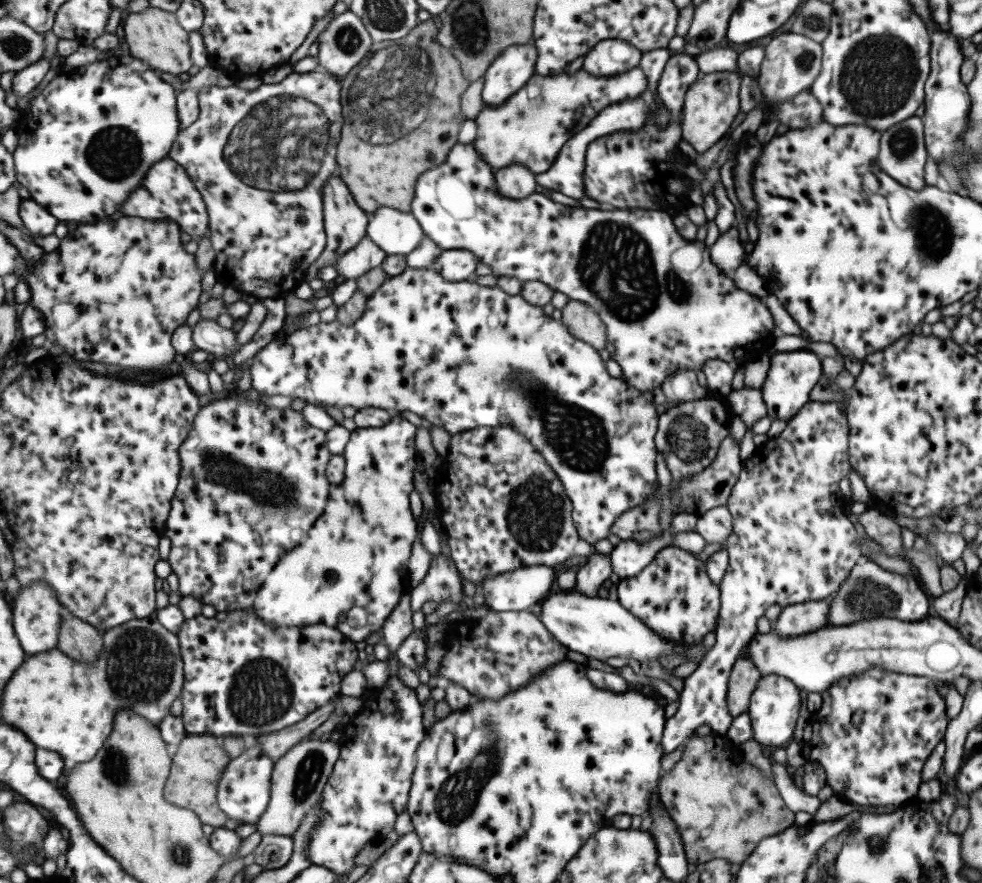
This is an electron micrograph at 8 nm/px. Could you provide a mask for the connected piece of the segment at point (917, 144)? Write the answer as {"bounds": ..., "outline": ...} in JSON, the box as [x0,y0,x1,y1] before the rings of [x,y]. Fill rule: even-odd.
{"bounds":[877,115,927,190],"outline":[[[916,115],[910,116],[901,122],[892,124],[880,133],[877,162],[881,171],[890,176],[895,182],[910,188],[921,190],[926,184],[923,179],[923,164],[927,160],[927,151],[924,147],[922,120]]]}

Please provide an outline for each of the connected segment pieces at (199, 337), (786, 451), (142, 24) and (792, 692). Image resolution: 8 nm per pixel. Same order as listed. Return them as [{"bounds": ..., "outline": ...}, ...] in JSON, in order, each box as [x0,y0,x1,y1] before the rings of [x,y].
[{"bounds":[194,319,242,361],"outline":[[[203,319],[194,326],[194,351],[205,351],[213,356],[225,357],[223,360],[229,361],[242,349],[237,346],[235,334],[236,330],[225,328],[218,321]]]},{"bounds":[661,400,863,759],"outline":[[[809,400],[786,422],[785,428],[776,437],[767,438],[761,445],[755,446],[749,457],[741,459],[738,479],[730,488],[725,504],[732,518],[732,534],[727,537],[724,548],[728,565],[718,584],[715,643],[693,672],[682,679],[682,689],[676,701],[677,710],[663,723],[661,759],[685,742],[688,736],[692,736],[693,730],[702,724],[718,735],[723,735],[729,728],[733,717],[726,705],[728,676],[735,659],[756,632],[757,618],[764,615],[768,606],[776,604],[783,608],[785,605],[828,598],[848,577],[855,563],[863,559],[855,524],[843,512],[847,499],[838,489],[840,480],[851,469],[848,463],[848,431],[845,414],[837,412],[834,401]]]},{"bounds":[123,7,194,76],"outline":[[[149,7],[138,13],[130,13],[123,22],[124,40],[133,56],[147,61],[153,68],[173,76],[185,74],[194,65],[190,33],[181,26],[174,12]]]},{"bounds":[746,674,801,747],"outline":[[[764,674],[756,682],[746,710],[751,723],[752,738],[760,746],[780,747],[783,742],[792,738],[795,720],[799,716],[801,698],[798,688],[787,678],[778,674]]]}]

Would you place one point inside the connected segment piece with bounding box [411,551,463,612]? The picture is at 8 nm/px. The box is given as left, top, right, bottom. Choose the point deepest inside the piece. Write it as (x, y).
(443, 582)

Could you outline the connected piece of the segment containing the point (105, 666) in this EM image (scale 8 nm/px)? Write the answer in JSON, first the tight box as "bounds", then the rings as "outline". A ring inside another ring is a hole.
{"bounds":[3,618,185,769],"outline":[[[134,618],[109,632],[104,633],[104,647],[98,662],[87,664],[71,658],[61,649],[50,650],[49,654],[37,654],[29,658],[29,664],[21,666],[13,676],[13,682],[5,688],[3,722],[23,730],[33,744],[45,750],[55,750],[63,758],[66,769],[90,762],[105,746],[113,732],[117,710],[129,706],[157,726],[168,715],[171,704],[181,696],[185,684],[184,662],[180,638],[167,630],[156,618]]]}

